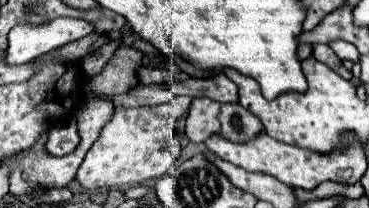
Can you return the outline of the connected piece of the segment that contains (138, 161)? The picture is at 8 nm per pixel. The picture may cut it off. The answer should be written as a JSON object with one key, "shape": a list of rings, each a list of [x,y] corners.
{"shape":[[[174,96],[164,106],[118,106],[112,120],[102,128],[98,140],[86,152],[84,162],[76,172],[76,180],[82,188],[110,188],[122,184],[140,184],[150,178],[160,178],[174,170],[180,158],[180,142],[176,138],[176,122],[190,108],[192,98]]]}

